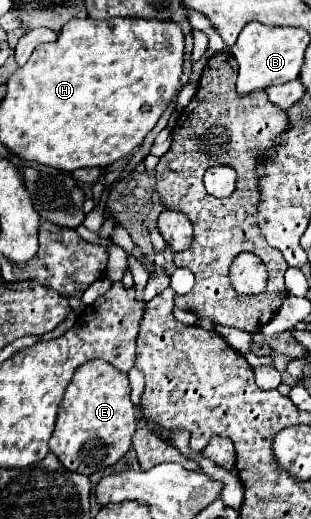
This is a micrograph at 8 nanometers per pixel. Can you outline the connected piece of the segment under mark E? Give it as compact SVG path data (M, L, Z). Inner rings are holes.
M94 359L80 365L66 387L58 409L56 429L50 437L50 451L66 469L92 475L126 455L136 425L138 421L130 401L128 375L110 367L104 359Z

